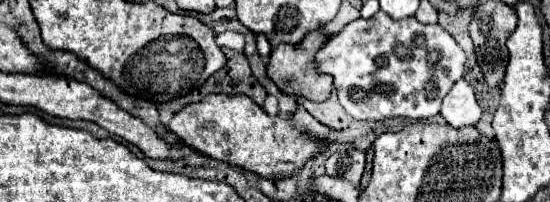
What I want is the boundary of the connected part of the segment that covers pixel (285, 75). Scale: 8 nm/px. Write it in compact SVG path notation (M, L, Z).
M312 31L296 47L284 47L284 45L274 47L268 59L268 67L266 67L268 77L286 93L302 95L302 97L308 97L310 101L324 101L334 87L330 75L320 75L314 69L314 55L324 45L324 41L326 41L326 35L322 31Z

